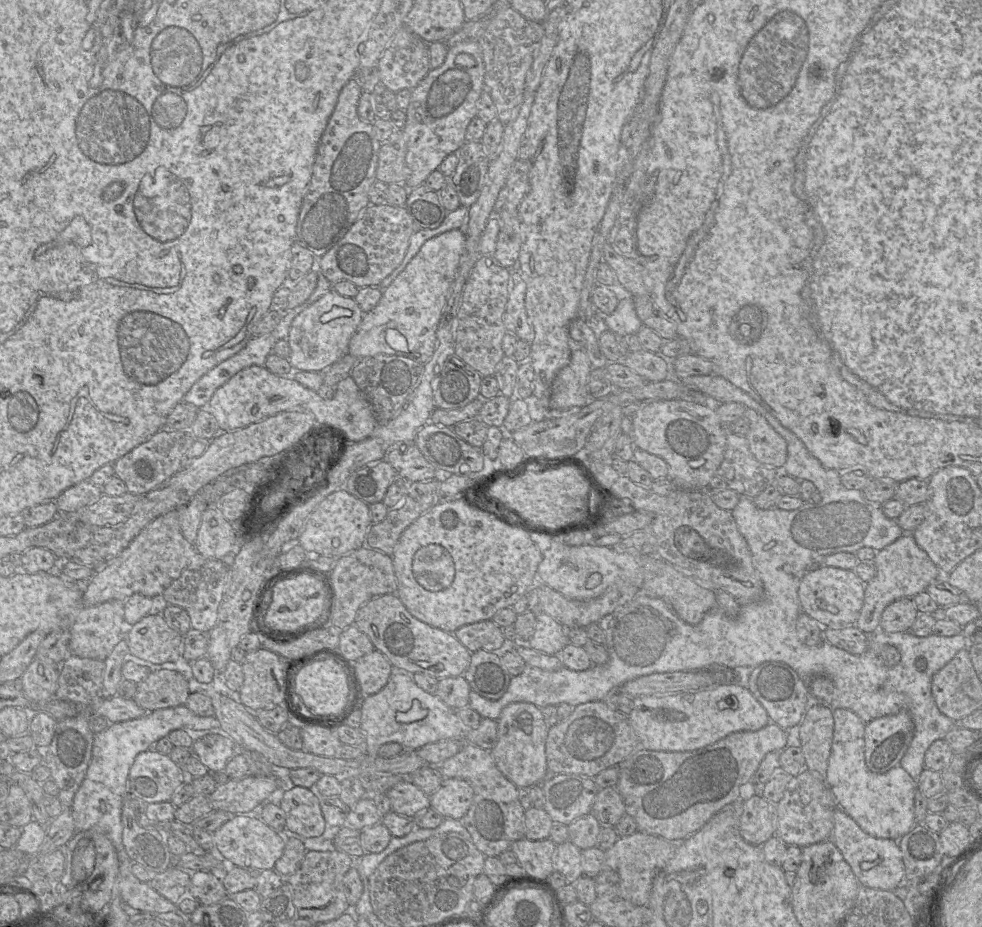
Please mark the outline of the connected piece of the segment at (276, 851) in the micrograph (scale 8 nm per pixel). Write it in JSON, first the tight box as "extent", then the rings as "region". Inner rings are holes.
{"extent":[213,813,286,870],"region":[[[256,813],[236,814],[213,833],[223,864],[258,870],[273,869],[282,856],[286,836],[269,827]]]}

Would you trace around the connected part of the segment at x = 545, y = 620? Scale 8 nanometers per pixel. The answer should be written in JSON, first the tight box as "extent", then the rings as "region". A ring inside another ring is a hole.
{"extent":[528,612,569,655],"region":[[[543,612],[537,614],[535,631],[528,642],[530,648],[549,655],[558,655],[569,644],[566,628]]]}

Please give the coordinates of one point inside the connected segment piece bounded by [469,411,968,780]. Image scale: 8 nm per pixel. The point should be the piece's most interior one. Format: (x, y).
(645, 636)

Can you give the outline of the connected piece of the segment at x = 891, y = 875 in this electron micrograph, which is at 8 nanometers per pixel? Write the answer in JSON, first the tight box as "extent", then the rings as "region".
{"extent":[830,807,905,891],"region":[[[840,807],[834,812],[834,829],[830,840],[842,853],[862,886],[893,891],[905,878],[905,866],[898,840],[870,836]]]}

